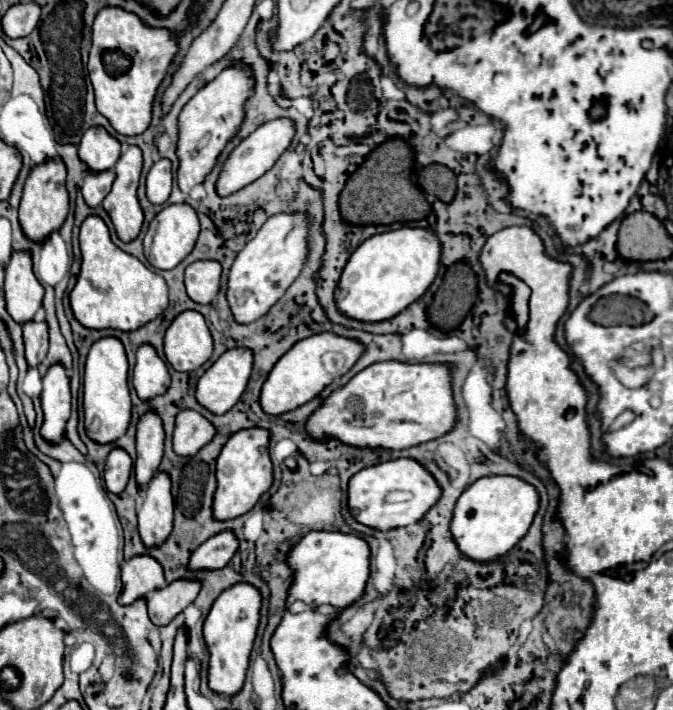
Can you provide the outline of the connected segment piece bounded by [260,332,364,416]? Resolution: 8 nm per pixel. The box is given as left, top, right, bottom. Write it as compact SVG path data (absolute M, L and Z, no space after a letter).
M318 332L312 334L300 342L296 342L272 368L268 374L262 394L260 394L260 404L264 412L278 416L284 412L290 412L312 398L316 398L326 386L332 384L332 380L344 376L356 360L364 354L364 344L356 338L344 338L332 332Z

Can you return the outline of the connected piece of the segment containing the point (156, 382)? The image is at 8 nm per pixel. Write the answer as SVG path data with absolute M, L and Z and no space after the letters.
M142 344L136 352L136 366L132 384L142 400L164 394L170 386L170 372L166 362L158 356L152 344Z

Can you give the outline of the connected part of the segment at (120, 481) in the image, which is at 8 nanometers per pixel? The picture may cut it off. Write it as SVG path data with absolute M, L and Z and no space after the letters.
M114 448L108 454L106 468L104 468L106 490L114 492L114 494L120 494L126 488L126 484L128 484L132 466L134 466L134 462L132 462L130 454L124 448Z

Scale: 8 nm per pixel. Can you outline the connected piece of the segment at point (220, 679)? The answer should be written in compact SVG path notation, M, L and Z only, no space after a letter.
M238 582L226 588L210 608L210 614L204 622L204 640L210 650L210 668L208 668L208 684L218 694L236 694L240 692L246 668L252 652L252 644L260 624L260 608L262 596L260 590L250 582Z

